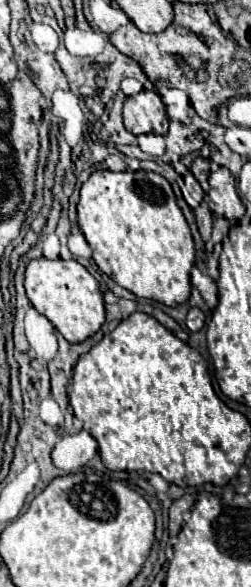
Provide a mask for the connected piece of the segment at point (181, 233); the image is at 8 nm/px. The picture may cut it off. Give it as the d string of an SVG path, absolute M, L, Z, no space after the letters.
M97 170L81 186L77 214L79 228L93 248L95 264L119 286L165 306L179 306L189 300L189 272L195 264L193 236L163 176L145 170Z

